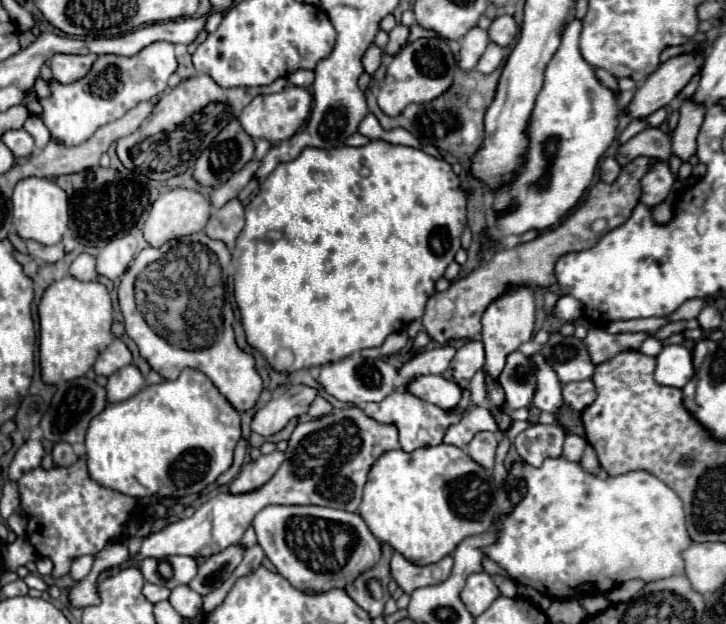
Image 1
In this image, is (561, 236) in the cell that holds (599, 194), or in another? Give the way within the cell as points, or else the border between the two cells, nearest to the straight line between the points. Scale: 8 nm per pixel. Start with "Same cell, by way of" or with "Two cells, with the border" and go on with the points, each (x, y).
Same cell, by way of (583, 214)

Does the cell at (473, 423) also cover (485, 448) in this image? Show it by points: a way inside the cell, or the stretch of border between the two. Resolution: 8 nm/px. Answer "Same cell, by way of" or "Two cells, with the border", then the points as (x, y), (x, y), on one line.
Two cells, with the border (464, 450), (464, 447), (482, 431), (500, 434)

